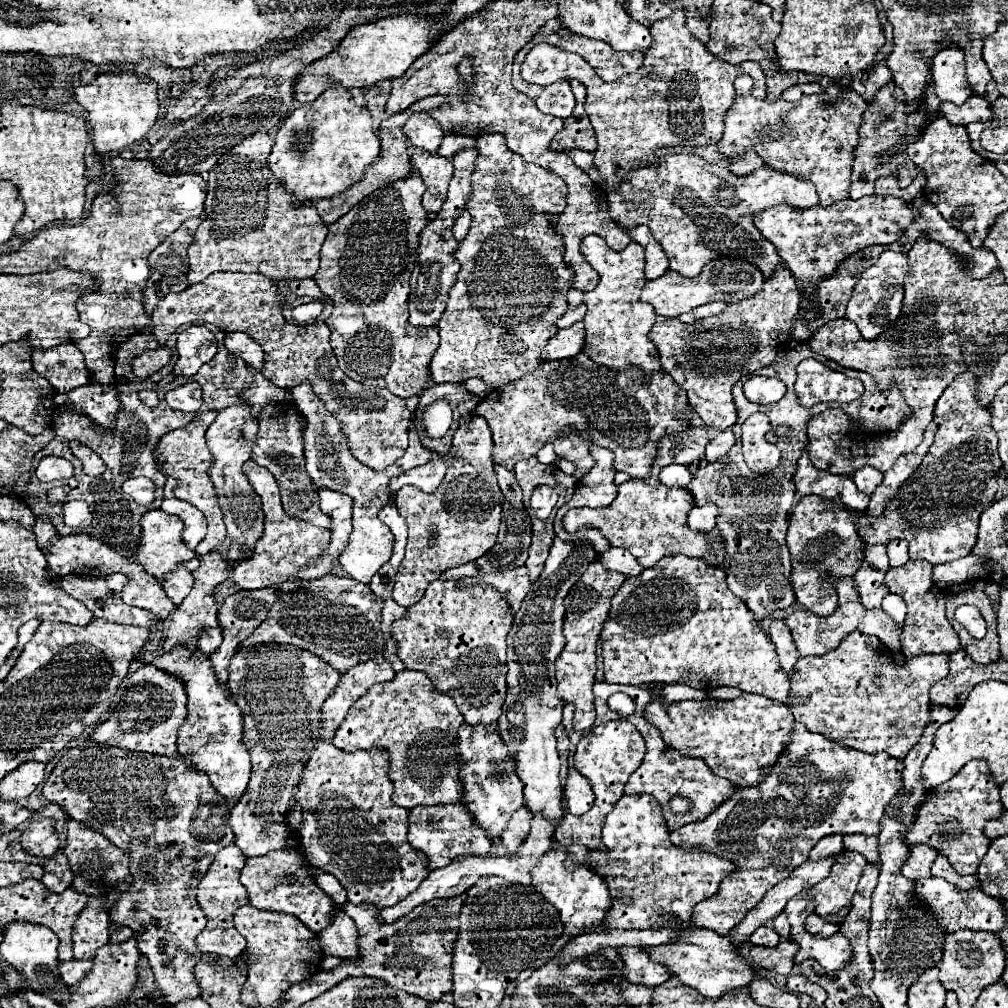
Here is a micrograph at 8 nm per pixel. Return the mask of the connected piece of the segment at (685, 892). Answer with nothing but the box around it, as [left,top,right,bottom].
[589,794,735,928]

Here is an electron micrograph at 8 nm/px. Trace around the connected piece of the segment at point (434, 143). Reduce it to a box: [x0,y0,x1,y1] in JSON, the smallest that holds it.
[403,112,445,154]

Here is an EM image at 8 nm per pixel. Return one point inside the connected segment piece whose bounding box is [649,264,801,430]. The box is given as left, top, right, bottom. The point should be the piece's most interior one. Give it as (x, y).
(706, 358)

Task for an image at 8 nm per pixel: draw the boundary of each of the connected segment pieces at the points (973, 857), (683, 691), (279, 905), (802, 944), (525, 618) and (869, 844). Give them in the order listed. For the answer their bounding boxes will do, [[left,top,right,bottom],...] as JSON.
[[907,760,1003,874],[663,684,707,700],[243,850,333,932],[793,932,853,970],[499,536,597,822],[845,834,879,868]]

